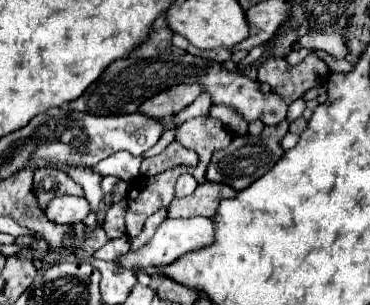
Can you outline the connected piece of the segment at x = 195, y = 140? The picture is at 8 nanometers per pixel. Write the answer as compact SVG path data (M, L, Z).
M199 116L187 120L175 134L175 140L181 142L185 148L195 150L201 156L201 162L197 168L191 168L191 176L199 182L205 184L205 170L217 150L223 150L231 144L233 132L225 128L225 124L219 118L211 116Z

